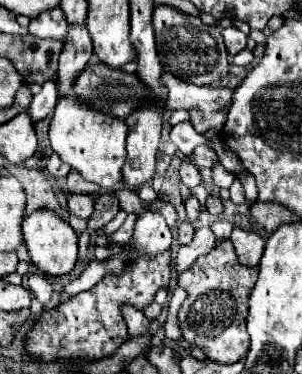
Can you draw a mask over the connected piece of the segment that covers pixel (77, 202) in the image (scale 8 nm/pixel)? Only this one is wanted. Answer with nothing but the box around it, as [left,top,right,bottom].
[69,195,95,219]

